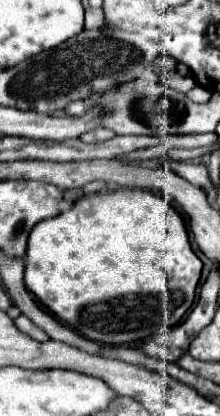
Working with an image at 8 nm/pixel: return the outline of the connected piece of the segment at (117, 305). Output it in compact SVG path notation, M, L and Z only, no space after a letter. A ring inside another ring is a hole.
M119 190L119 192L111 192L111 194L101 194L101 196L95 196L95 194L85 196L85 198L77 200L71 210L67 210L55 218L39 222L31 230L27 254L25 254L25 286L45 308L49 308L61 322L69 324L77 334L85 336L87 340L99 342L99 344L117 346L117 344L143 340L143 338L155 336L155 334L163 334L163 330L173 330L183 320L183 316L187 314L195 301L201 266L203 264L191 248L189 234L185 230L181 216L159 194L145 192L145 190Z

